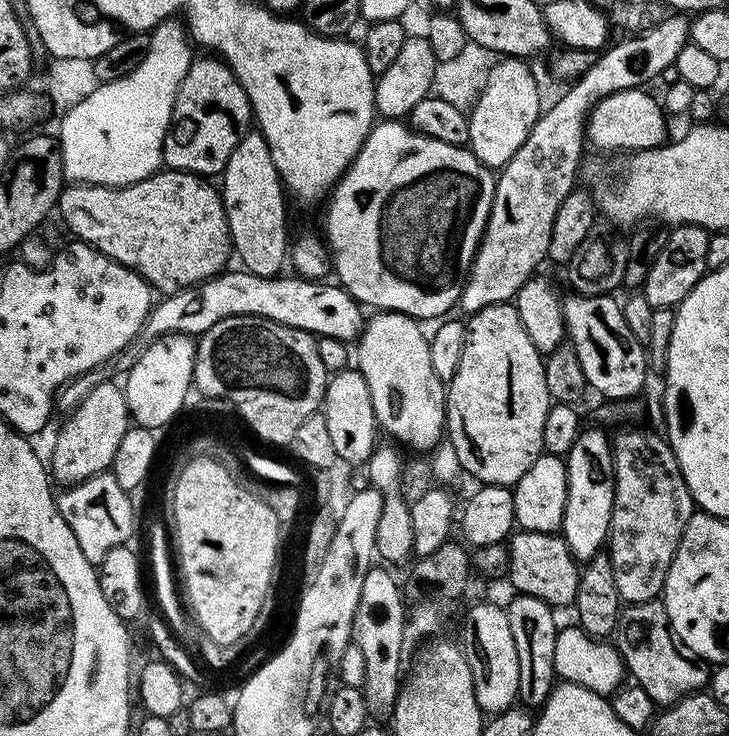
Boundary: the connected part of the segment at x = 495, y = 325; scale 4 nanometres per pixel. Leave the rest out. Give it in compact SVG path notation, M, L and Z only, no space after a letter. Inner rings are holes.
M515 303L488 305L467 317L462 362L458 362L454 378L446 384L446 439L454 444L465 473L480 480L476 482L481 485L515 485L544 452L542 426L546 426L550 407L544 370L542 353L530 342Z

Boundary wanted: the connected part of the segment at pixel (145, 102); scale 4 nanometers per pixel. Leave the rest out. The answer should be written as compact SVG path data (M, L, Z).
M169 18L156 25L148 38L148 49L142 52L138 66L130 74L101 83L94 94L63 113L64 121L60 124L58 139L64 155L64 175L69 181L121 189L126 184L145 180L161 167L164 135L168 133L168 126L172 122L174 98L178 94L178 86L182 86L182 78L186 78L186 70L190 70L194 53L188 45L190 36L185 25L183 28L176 18Z

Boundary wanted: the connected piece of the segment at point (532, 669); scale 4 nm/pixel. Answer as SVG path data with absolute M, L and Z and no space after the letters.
M513 595L513 600L506 604L510 634L514 634L514 642L518 650L518 668L520 670L520 696L526 698L529 705L543 706L548 701L554 681L557 679L554 666L554 648L558 623L552 617L553 605L546 603L542 598Z

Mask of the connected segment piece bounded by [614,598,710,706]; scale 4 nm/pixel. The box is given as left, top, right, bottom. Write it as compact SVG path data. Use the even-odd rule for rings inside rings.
M663 599L627 605L614 631L614 645L620 652L631 679L644 688L656 706L676 703L691 692L707 689L710 668L699 656L689 654L676 639Z

